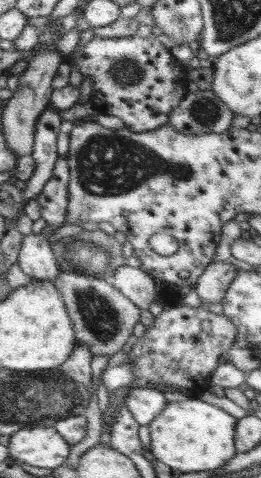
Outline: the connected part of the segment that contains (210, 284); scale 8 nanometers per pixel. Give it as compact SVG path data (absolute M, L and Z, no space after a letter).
M210 262L204 273L194 285L196 293L202 300L201 307L208 309L210 304L221 303L223 295L233 284L237 269L228 262Z

